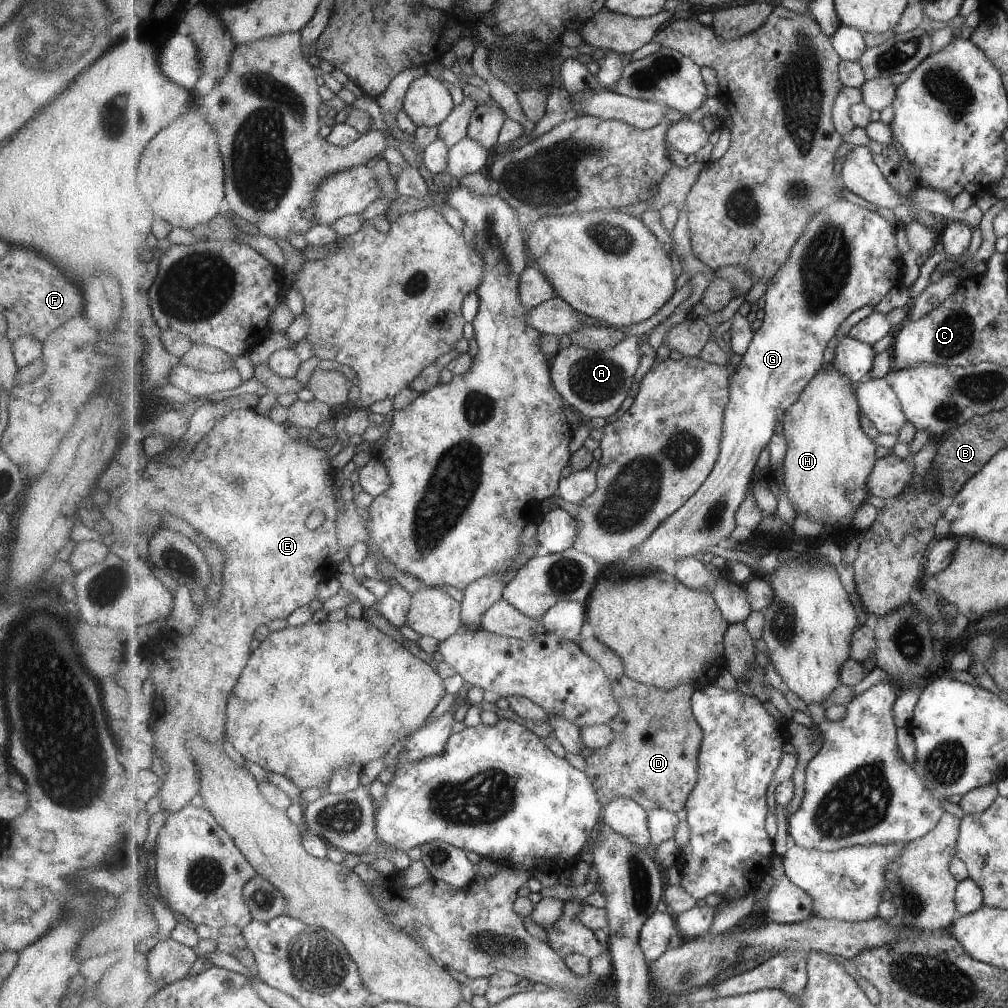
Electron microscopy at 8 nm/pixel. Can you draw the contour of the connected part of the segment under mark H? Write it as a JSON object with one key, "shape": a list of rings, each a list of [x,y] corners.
{"shape":[[[834,366],[828,371],[822,369],[804,390],[800,400],[789,408],[781,420],[788,440],[788,451],[784,458],[784,490],[797,516],[816,522],[824,529],[819,536],[812,538],[816,543],[833,540],[839,536],[845,539],[855,534],[857,530],[854,528],[854,521],[857,511],[865,504],[870,494],[868,480],[876,468],[877,446],[861,424],[861,408],[854,384]]]}

